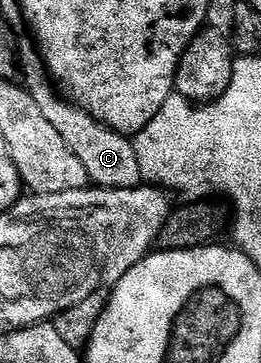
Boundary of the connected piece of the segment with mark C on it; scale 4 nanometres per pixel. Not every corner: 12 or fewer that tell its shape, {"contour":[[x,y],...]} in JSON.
{"contour":[[29,37],[21,81],[95,187],[143,185],[127,135],[56,89]]}

